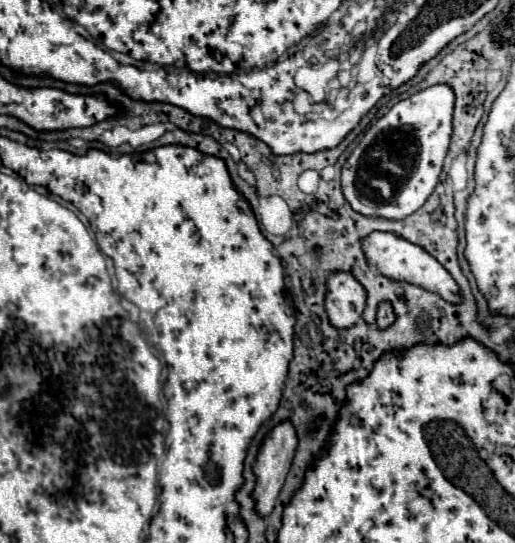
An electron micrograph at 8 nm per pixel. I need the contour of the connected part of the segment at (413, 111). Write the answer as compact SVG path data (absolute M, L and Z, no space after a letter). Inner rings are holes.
M438 83L398 101L362 137L342 167L342 193L354 211L368 217L404 219L432 195L452 135L452 87Z

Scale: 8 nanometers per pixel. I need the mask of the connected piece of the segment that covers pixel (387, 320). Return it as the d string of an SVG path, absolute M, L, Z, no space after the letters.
M388 301L380 303L378 305L378 313L376 313L376 325L380 329L384 329L384 327L390 327L394 321L396 321L396 315L392 311L392 303L388 303Z

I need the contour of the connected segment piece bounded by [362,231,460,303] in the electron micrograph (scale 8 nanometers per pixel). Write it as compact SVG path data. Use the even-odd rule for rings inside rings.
M372 231L372 235L364 237L362 251L364 251L364 257L368 259L368 265L376 267L382 277L388 277L392 281L406 281L406 283L412 283L420 289L428 289L432 293L438 293L442 299L450 301L450 303L460 303L456 281L420 245L408 243L408 239L400 239L400 235L392 235L390 231Z

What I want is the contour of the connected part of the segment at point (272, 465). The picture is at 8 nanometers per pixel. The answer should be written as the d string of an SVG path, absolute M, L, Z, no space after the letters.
M284 421L282 425L274 427L268 433L260 449L258 461L254 465L254 473L258 477L254 499L256 499L256 511L260 515L268 515L274 509L274 501L284 485L296 445L298 439L294 427L288 421Z

